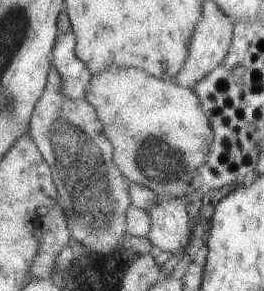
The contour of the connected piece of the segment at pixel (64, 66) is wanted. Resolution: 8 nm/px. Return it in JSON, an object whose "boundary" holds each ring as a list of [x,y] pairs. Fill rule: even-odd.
{"boundary":[[[66,32],[60,35],[53,51],[53,66],[63,77],[63,94],[75,100],[87,97],[94,76],[78,57],[76,46],[75,32]]]}

